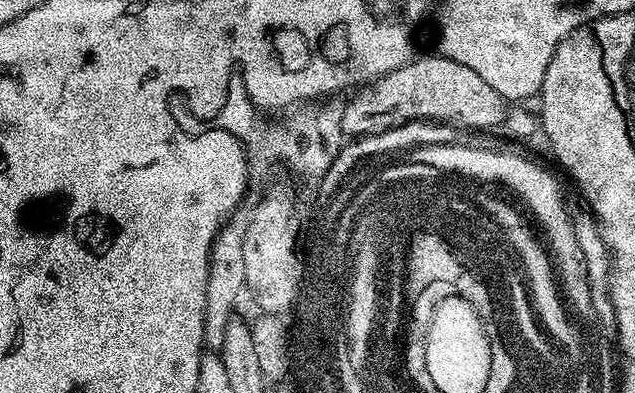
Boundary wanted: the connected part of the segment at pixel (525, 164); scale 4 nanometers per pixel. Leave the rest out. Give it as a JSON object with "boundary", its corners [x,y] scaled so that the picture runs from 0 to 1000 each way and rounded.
{"boundary":[[[728,366],[728,392],[734,392],[734,433],[740,433],[740,445],[765,443],[765,468],[792,463],[794,471],[805,473],[835,522],[836,539],[847,552],[847,565],[860,593],[858,613],[869,639],[877,715],[887,715],[891,723],[891,740],[902,761],[902,776],[909,781],[913,804],[926,807],[931,791],[931,746],[926,738],[926,700],[918,697],[923,682],[920,641],[913,641],[907,590],[901,590],[898,537],[891,532],[888,494],[879,486],[877,458],[857,425],[846,422],[844,415],[833,412],[816,392],[795,392],[791,382],[757,382],[756,374],[743,366]]]}

